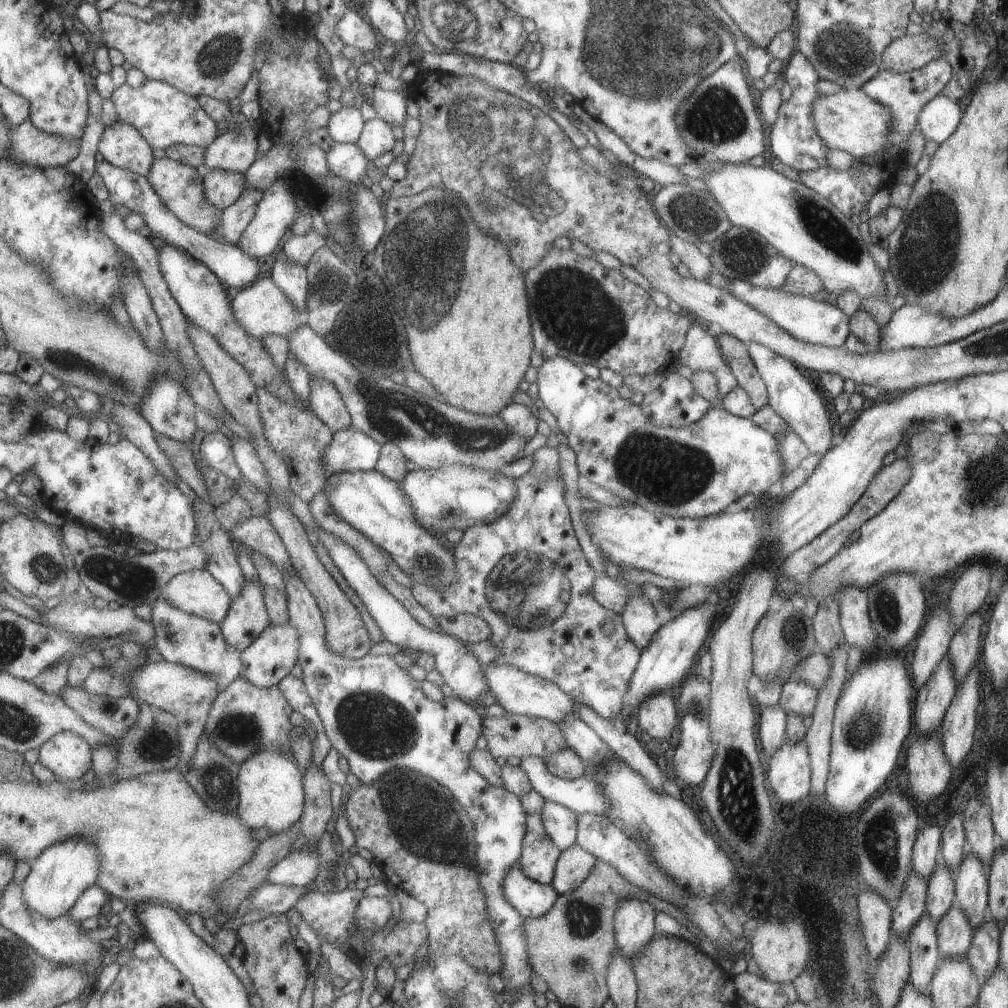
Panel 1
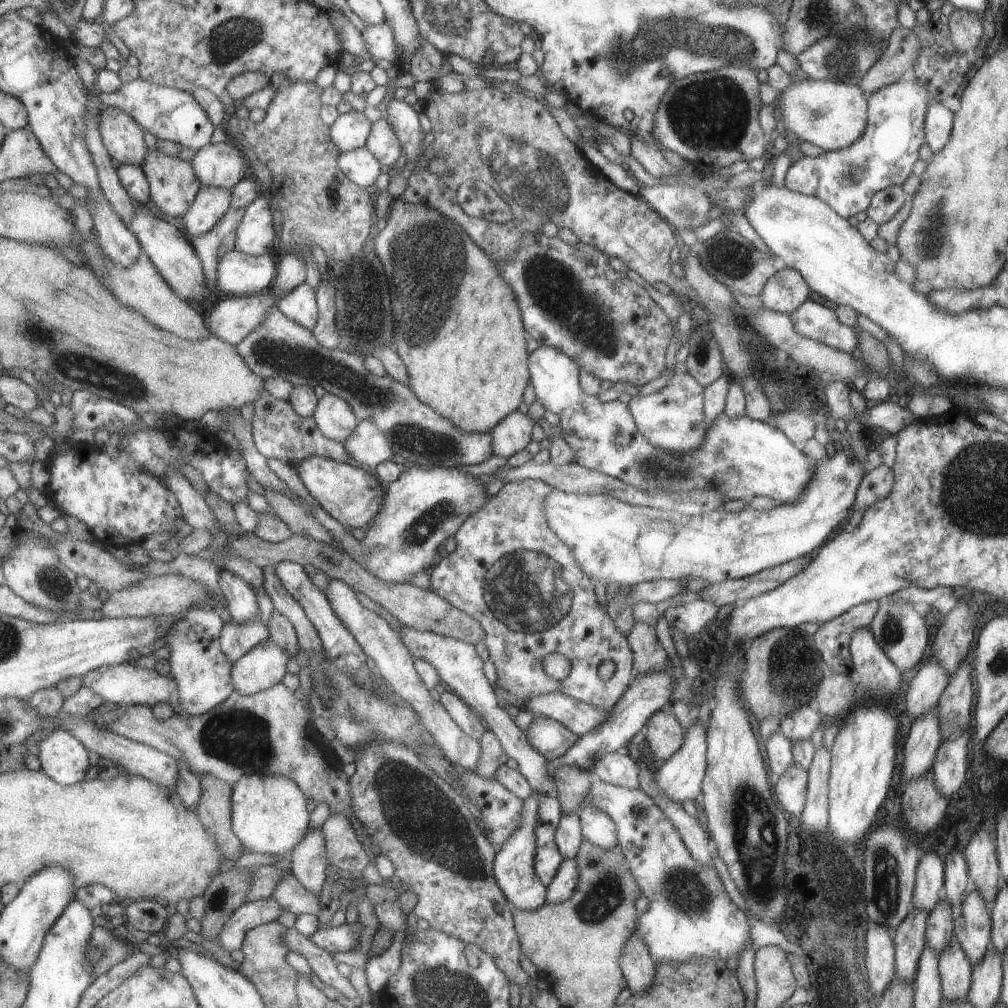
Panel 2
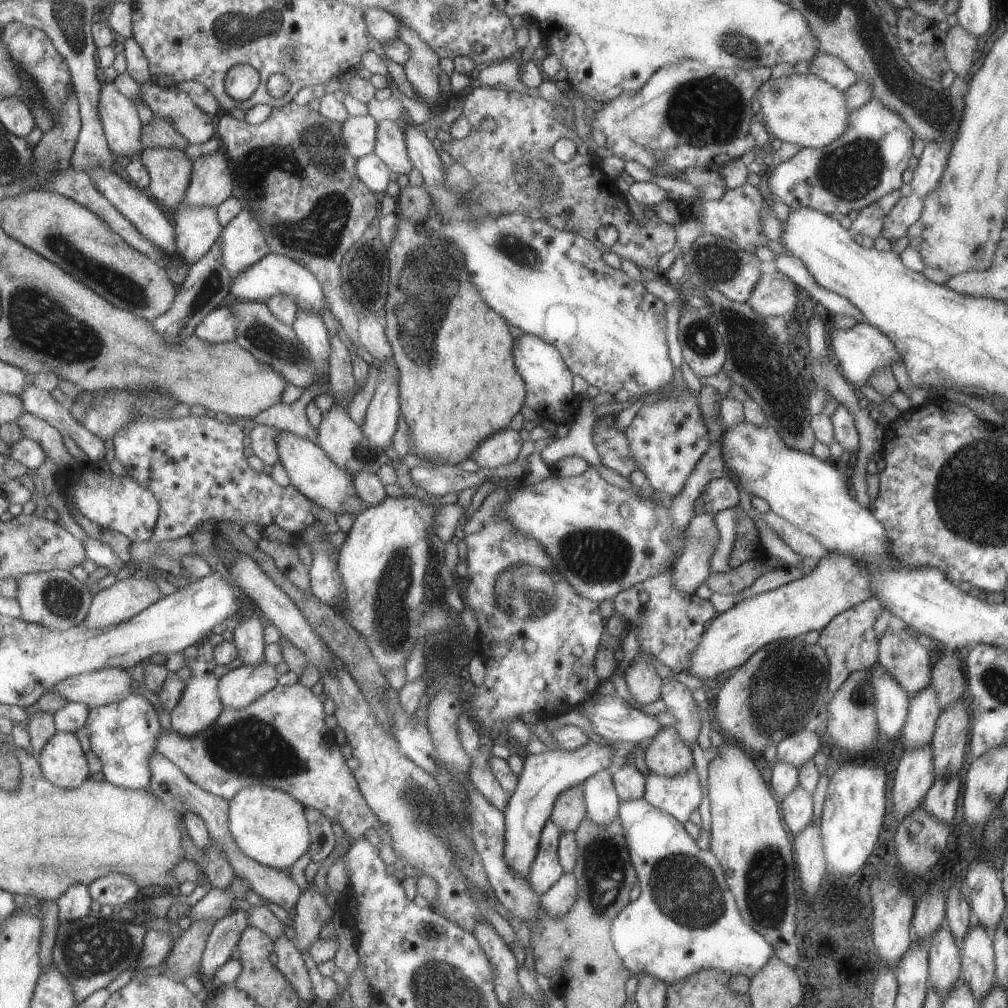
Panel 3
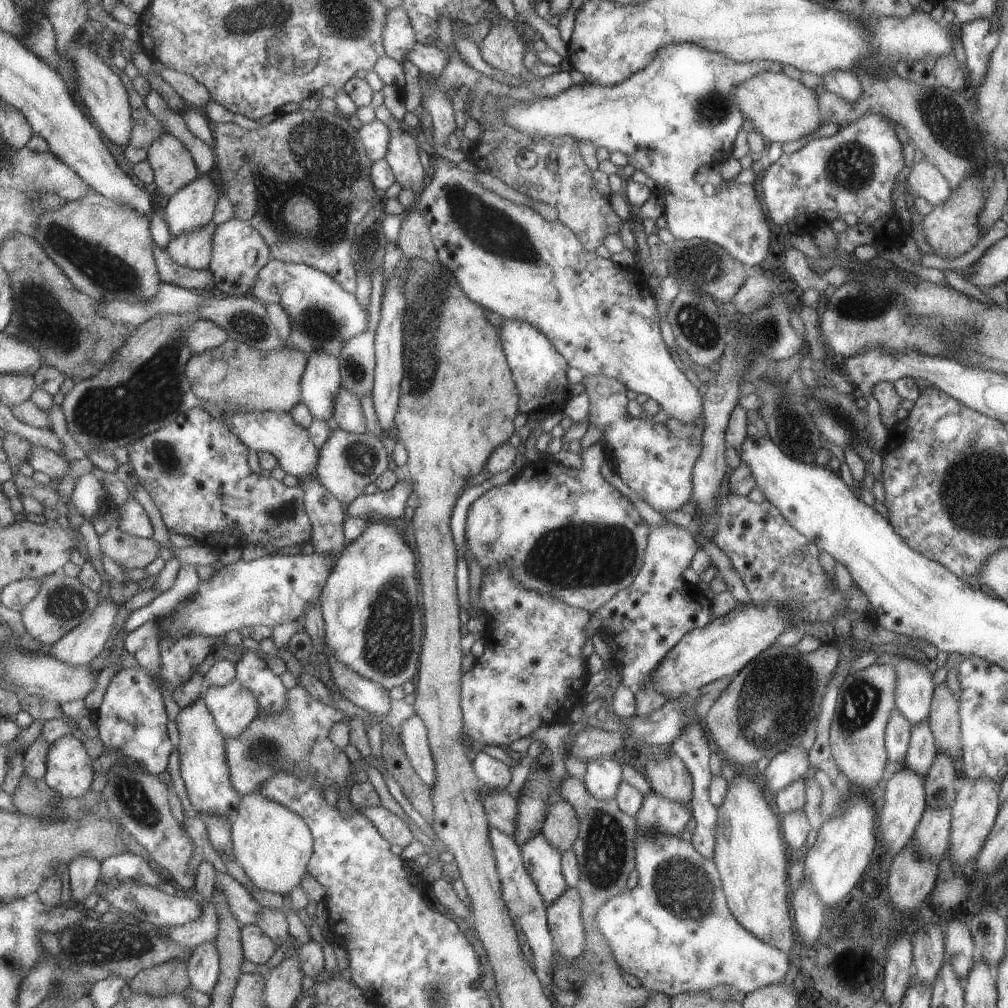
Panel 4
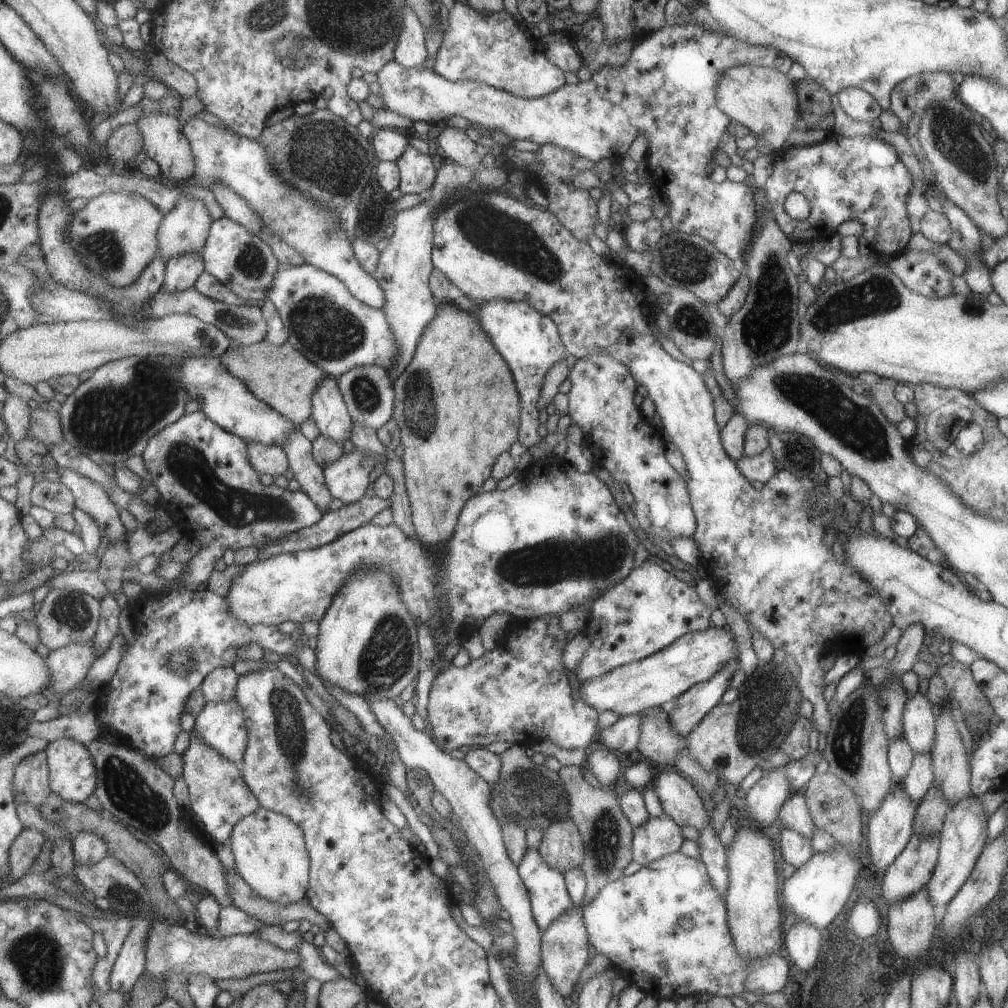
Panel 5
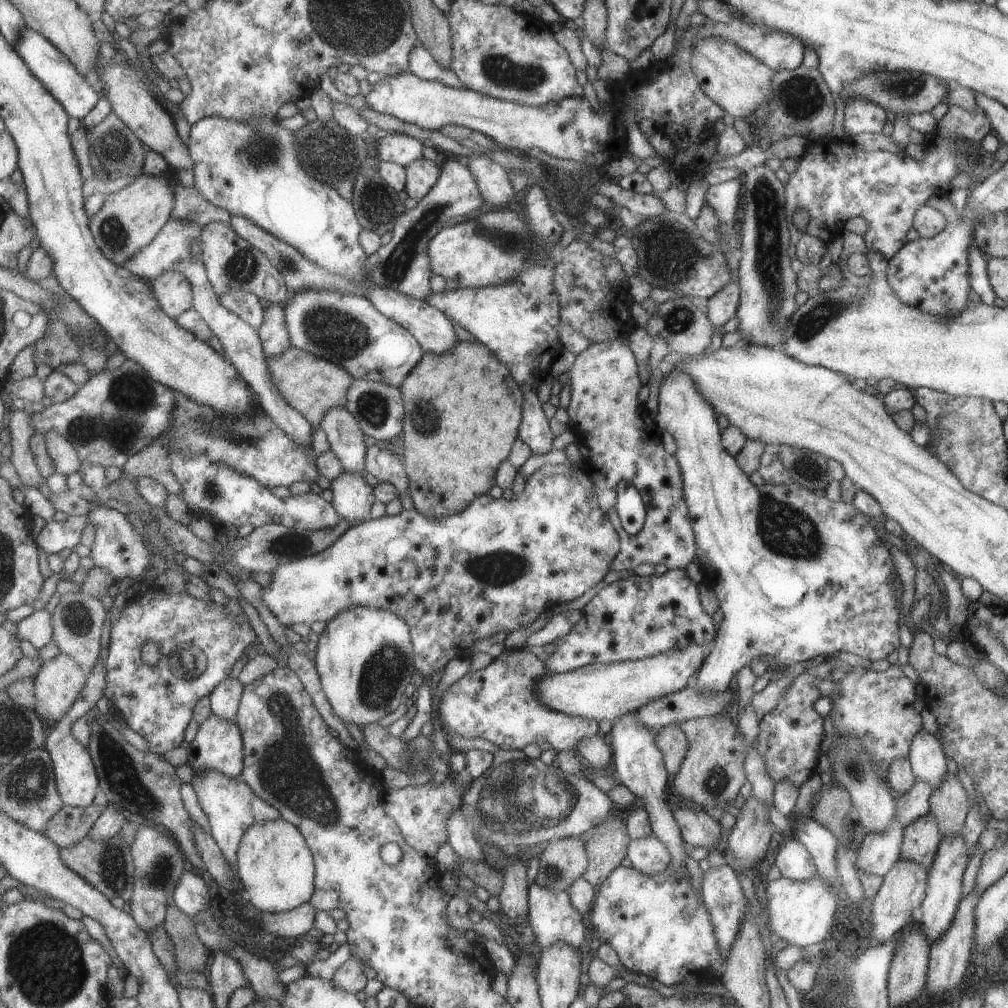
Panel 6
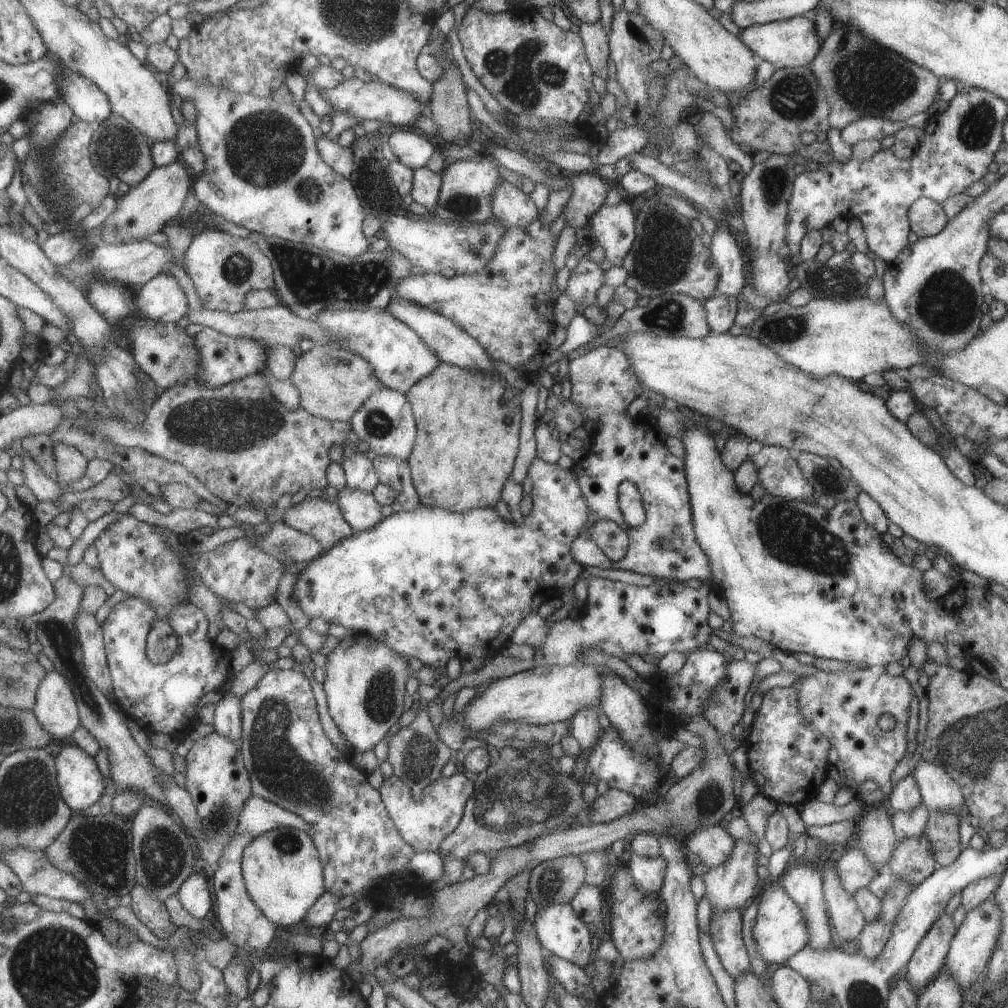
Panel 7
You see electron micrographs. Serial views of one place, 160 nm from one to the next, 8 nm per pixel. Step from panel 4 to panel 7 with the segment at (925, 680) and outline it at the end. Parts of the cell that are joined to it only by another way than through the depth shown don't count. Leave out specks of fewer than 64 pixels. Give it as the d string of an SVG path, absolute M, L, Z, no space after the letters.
M918 759L910 774L928 810L953 811L960 818L964 798L958 784L938 764Z

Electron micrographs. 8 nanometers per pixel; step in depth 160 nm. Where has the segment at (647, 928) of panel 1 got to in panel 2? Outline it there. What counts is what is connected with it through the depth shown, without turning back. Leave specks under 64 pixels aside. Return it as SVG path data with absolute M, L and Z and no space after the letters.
M628 936L623 943L618 963L626 986L632 993L642 991L652 983L655 960L639 937Z

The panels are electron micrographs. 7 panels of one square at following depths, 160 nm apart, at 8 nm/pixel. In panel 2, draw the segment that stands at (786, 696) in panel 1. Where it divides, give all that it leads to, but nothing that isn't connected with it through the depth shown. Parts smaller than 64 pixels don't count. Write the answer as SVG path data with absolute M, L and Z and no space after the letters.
M814 702L803 703L780 718L779 730L790 742L809 739L820 723L821 714Z

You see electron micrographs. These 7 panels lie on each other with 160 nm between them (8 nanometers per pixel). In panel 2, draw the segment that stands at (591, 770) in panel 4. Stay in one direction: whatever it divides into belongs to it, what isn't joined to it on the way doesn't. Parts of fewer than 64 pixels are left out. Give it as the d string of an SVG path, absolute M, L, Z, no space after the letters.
M583 807L576 815L580 820L580 833L583 839L607 850L618 845L615 823L606 813L592 807Z

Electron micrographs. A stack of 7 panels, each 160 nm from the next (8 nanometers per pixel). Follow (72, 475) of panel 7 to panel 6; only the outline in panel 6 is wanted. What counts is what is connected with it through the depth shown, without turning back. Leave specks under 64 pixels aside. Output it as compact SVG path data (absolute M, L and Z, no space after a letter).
M55 429L44 432L50 457L57 473L65 476L79 472L82 460L72 441Z

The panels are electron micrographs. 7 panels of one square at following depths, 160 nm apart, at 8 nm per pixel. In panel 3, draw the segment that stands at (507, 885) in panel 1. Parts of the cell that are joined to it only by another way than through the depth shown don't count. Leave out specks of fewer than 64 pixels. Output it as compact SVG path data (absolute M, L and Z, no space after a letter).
M589 739L572 751L545 750L542 753L525 756L515 790L509 794L505 810L502 812L505 831L502 853L505 864L514 877L528 882L531 863L538 849L540 832L545 821L550 818L557 795L570 786L583 783L586 778L601 769L612 768L611 758L615 750L609 741L599 745Z

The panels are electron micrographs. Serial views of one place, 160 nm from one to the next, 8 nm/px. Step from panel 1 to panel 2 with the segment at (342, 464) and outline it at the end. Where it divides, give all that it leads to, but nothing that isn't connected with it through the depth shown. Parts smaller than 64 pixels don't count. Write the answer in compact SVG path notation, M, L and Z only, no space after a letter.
M359 421L342 445L349 458L354 459L359 465L365 464L367 468L375 468L380 462L389 460L393 456L382 432L379 432L371 421Z

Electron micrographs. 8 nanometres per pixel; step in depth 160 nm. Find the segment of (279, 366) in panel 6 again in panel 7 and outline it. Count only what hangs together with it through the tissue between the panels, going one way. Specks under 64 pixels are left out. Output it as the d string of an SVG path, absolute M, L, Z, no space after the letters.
M317 345L305 352L298 352L292 384L301 393L301 408L314 417L348 422L357 407L373 392L383 387L371 374L369 364L360 356L339 347Z

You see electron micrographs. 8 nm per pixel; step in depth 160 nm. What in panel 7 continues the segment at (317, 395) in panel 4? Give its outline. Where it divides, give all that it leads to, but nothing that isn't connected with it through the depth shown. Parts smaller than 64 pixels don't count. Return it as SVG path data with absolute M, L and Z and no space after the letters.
M351 430L342 444L342 466L346 485L353 490L367 491L378 483L378 478L372 460L365 457L365 453L357 451L355 444L358 438Z

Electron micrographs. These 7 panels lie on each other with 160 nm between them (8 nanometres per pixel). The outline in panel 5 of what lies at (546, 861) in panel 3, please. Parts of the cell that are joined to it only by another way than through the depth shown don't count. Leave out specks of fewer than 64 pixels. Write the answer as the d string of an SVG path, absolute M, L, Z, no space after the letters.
M528 847L516 867L529 897L533 920L545 930L550 922L573 906L564 876L560 870L545 864L538 850Z

